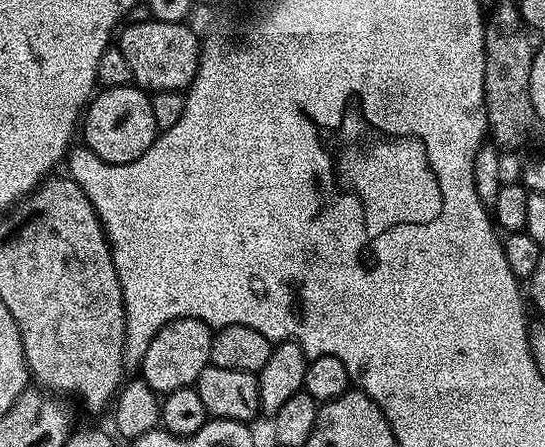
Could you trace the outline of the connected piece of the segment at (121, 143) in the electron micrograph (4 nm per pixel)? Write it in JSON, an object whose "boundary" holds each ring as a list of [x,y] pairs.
{"boundary":[[[133,83],[123,87],[102,88],[90,100],[83,113],[84,144],[95,151],[99,159],[112,165],[122,165],[139,159],[139,155],[143,155],[143,151],[151,147],[159,132],[149,98],[150,94],[146,90]]]}

